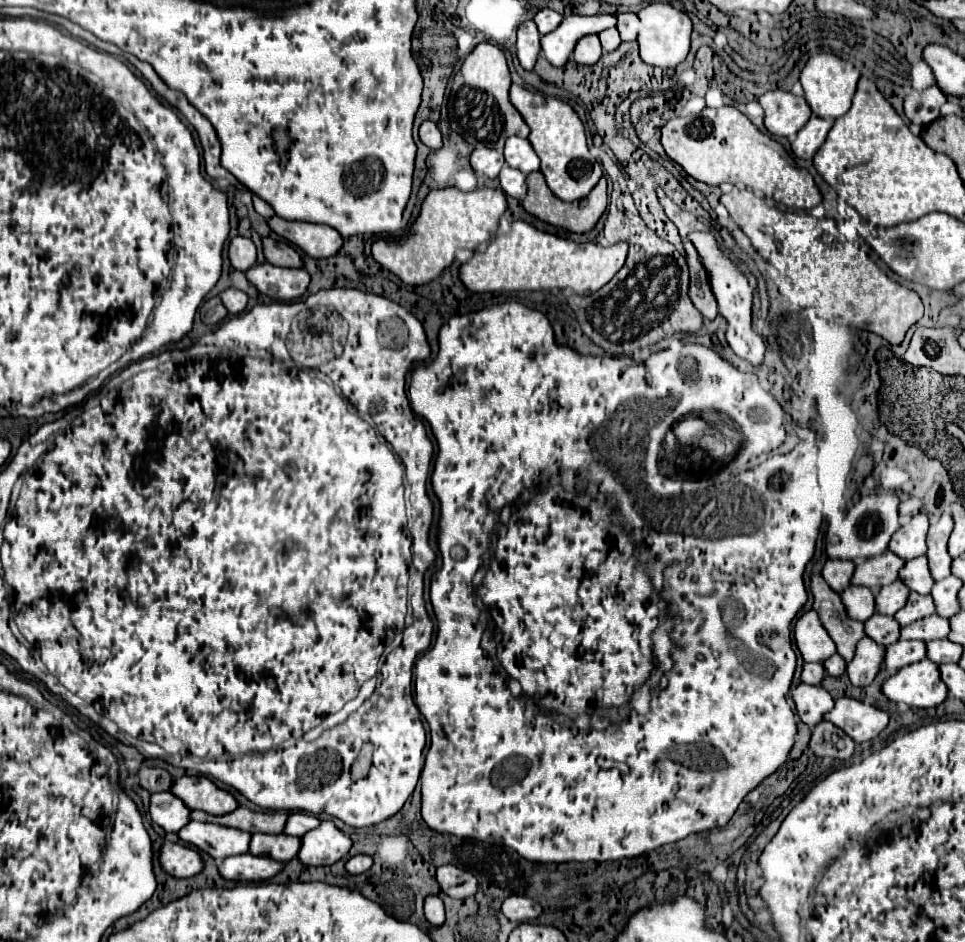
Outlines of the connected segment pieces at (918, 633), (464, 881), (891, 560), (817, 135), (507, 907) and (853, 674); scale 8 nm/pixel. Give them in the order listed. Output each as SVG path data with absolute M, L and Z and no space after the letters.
M931 614L929 618L921 618L905 628L901 628L903 640L935 640L935 638L947 638L949 634L949 622L937 614Z
M439 866L437 882L445 894L457 900L475 896L477 892L477 878L471 872L465 872L457 866Z
M885 550L883 554L873 556L871 560L865 560L863 564L859 564L853 572L851 584L867 586L873 592L877 592L881 586L887 586L893 580L897 580L897 574L903 564L905 562L899 556L895 556L891 550Z
M811 116L809 122L797 132L795 140L791 142L793 154L801 160L813 160L817 148L821 148L829 130L831 130L831 124L827 120Z
M509 896L505 902L503 902L503 908L501 912L511 920L511 922L531 922L535 920L539 914L541 914L541 906L537 902L533 902L531 898L527 896Z
M867 636L861 638L853 660L847 664L847 676L849 676L851 684L853 686L869 686L879 672L883 656L885 656L885 650L879 644L875 644Z

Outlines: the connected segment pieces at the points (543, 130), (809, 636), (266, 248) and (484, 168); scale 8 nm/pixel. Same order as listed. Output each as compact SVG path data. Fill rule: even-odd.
M517 84L511 86L511 102L521 112L527 126L531 128L529 142L537 152L537 156L541 158L541 172L547 180L547 186L563 202L575 202L585 198L603 176L603 168L589 154L585 128L577 112L567 102L561 102L557 98L549 98L543 94L535 94Z
M807 610L795 622L793 634L795 634L795 644L805 662L823 662L823 658L829 658L835 652L835 642L821 626L815 610Z
M263 238L263 254L275 266L285 266L285 268L301 268L303 266L301 256L285 242L275 242L271 238Z
M485 146L475 148L473 154L471 154L471 166L473 166L473 170L485 174L487 178L497 178L499 176L501 166L505 164L501 160L503 160L503 154L499 154L493 148L485 148Z

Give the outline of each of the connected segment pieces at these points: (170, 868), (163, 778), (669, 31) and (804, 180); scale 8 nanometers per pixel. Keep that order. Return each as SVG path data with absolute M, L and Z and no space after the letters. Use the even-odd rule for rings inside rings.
M163 842L159 850L159 864L167 874L175 878L191 878L203 868L197 850L173 842Z
M147 766L139 768L137 780L139 780L139 784L141 784L145 790L149 790L149 792L165 792L165 790L169 790L169 786L171 786L171 782L173 782L173 778L169 776L167 770L147 768Z
M657 2L641 8L639 18L641 18L641 30L639 30L637 42L639 42L641 60L645 64L659 66L659 68L675 68L677 64L681 64L689 54L689 40L691 40L691 28L693 28L689 14L667 2Z
M723 106L719 110L705 108L697 116L671 118L661 130L661 144L667 156L675 160L689 176L705 184L720 184L723 194L733 190L732 185L737 184L749 188L757 198L763 197L768 206L776 208L776 202L779 202L787 208L811 210L821 202L813 176L805 168L799 168L777 140L763 134L733 106Z

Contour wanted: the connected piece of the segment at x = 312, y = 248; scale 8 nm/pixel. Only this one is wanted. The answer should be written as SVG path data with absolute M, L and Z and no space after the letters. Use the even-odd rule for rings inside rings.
M279 216L267 220L269 228L291 244L299 246L311 258L329 258L337 254L343 240L331 226L311 222L289 222Z

